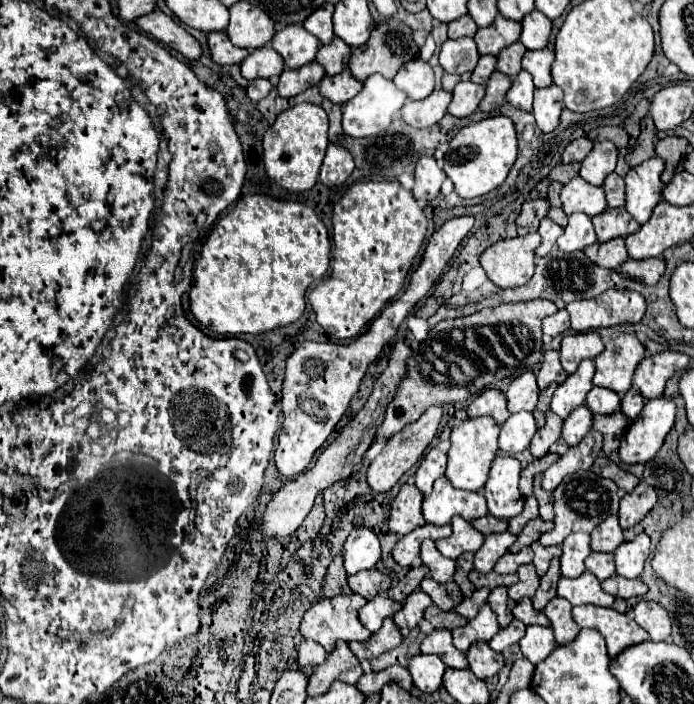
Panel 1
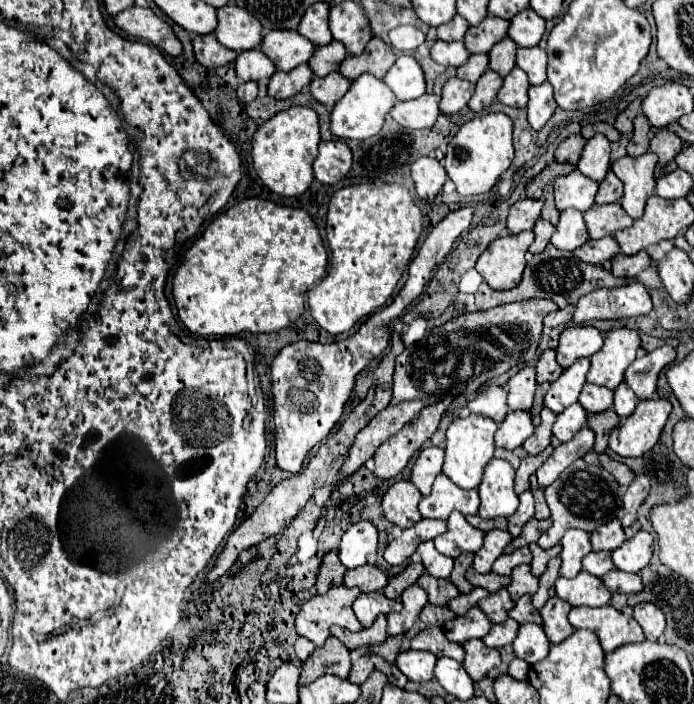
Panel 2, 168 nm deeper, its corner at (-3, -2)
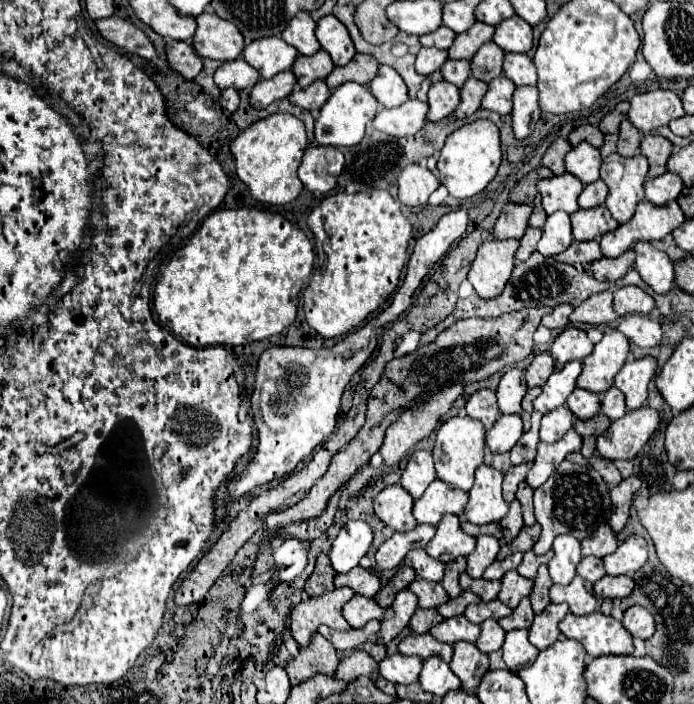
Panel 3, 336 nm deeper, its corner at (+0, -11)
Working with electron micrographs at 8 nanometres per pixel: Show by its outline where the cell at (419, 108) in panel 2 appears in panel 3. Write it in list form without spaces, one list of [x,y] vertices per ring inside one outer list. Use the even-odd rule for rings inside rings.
[[[406,100],[402,106],[392,110],[380,110],[374,116],[372,126],[380,132],[386,132],[394,138],[414,136],[426,122],[428,104],[420,100]]]

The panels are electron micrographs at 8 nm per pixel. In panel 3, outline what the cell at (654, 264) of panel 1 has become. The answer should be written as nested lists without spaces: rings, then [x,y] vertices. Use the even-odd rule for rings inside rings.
[[[626,250],[618,258],[600,258],[600,260],[590,262],[590,270],[596,280],[614,282],[614,280],[622,278],[634,266],[634,258],[636,258],[634,250]]]

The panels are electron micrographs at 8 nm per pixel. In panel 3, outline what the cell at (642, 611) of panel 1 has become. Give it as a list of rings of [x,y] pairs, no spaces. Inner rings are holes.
[[[630,606],[630,608],[624,612],[622,624],[624,624],[624,628],[626,628],[634,638],[648,640],[648,638],[654,634],[654,618],[652,618],[652,614],[650,614],[646,608],[642,608],[642,606]]]

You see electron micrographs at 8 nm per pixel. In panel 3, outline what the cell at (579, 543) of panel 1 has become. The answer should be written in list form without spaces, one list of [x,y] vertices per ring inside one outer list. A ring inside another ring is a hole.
[[[562,534],[554,540],[554,558],[548,562],[548,572],[554,584],[570,584],[576,576],[576,566],[580,562],[580,542],[570,536]]]

